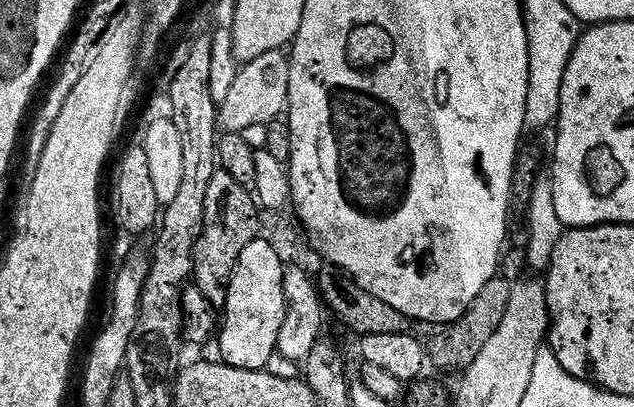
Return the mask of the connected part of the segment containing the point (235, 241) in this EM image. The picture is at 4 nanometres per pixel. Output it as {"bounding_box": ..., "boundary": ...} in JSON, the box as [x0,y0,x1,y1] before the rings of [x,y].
{"bounding_box":[192,171,262,302],"boundary":[[[217,171],[211,178],[211,187],[207,189],[207,202],[203,206],[203,230],[199,234],[199,242],[193,255],[192,283],[200,288],[201,293],[214,302],[223,302],[229,293],[231,278],[235,274],[235,266],[239,262],[239,254],[243,254],[243,246],[251,246],[251,242],[262,235],[259,205],[250,189],[239,186],[231,174]]]}

